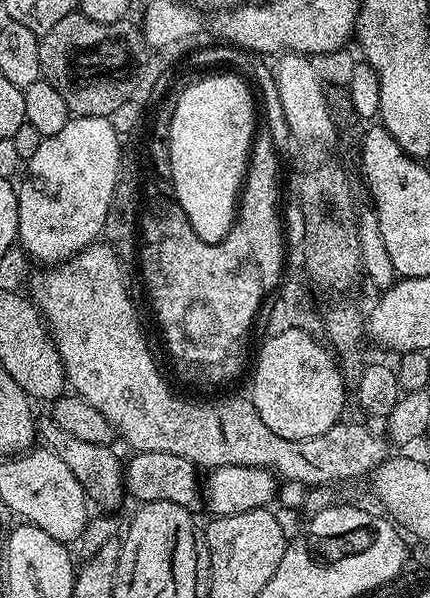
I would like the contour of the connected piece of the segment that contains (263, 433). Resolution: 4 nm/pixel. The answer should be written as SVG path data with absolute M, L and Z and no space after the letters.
M93 243L85 247L81 253L75 253L73 257L66 261L60 262L45 268L44 273L40 273L32 281L31 300L36 302L36 308L39 309L41 315L47 324L49 333L55 341L60 358L64 364L64 375L69 386L74 388L75 396L80 397L86 403L90 403L90 407L98 407L98 411L102 411L102 415L106 415L106 419L110 422L113 430L117 434L124 436L124 441L128 445L133 445L136 453L165 453L166 455L182 455L182 459L191 461L197 467L203 467L205 470L211 471L218 467L226 467L227 465L245 465L246 467L258 467L259 469L270 469L276 474L277 478L287 481L316 481L320 487L327 487L331 481L348 481L351 477L367 478L377 465L381 465L383 461L390 456L390 445L383 436L380 437L376 433L371 433L364 425L344 425L345 423L337 423L330 431L326 431L317 437L310 439L282 439L282 435L274 435L274 431L270 431L270 427L266 427L266 423L262 423L262 419L258 415L258 411L252 406L251 400L247 396L244 397L228 397L225 401L187 401L184 397L175 397L168 390L168 385L164 382L164 377L160 374L160 369L156 366L156 361L152 358L152 349L148 346L148 341L144 338L144 329L140 326L140 317L136 314L136 305L132 302L132 297L128 294L128 281L124 278L124 269L120 266L122 261L121 254L117 253L111 245L107 243Z

